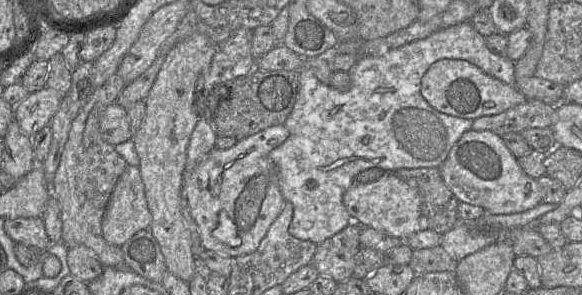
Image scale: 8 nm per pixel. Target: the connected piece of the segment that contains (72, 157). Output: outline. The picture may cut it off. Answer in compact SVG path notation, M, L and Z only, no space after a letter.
M115 73L102 86L93 90L71 123L68 139L50 186L50 196L58 200L61 208L63 242L68 248L83 245L92 249L103 267L116 269L129 268L125 264L121 248L104 239L102 220L110 195L127 163L114 146L102 139L99 116L108 105L116 102L123 88L122 78Z

